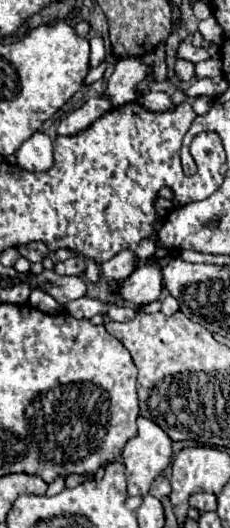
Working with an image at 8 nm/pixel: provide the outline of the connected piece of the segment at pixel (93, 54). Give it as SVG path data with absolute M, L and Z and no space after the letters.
M102 37L90 39L90 69L98 67L104 61L104 41Z

